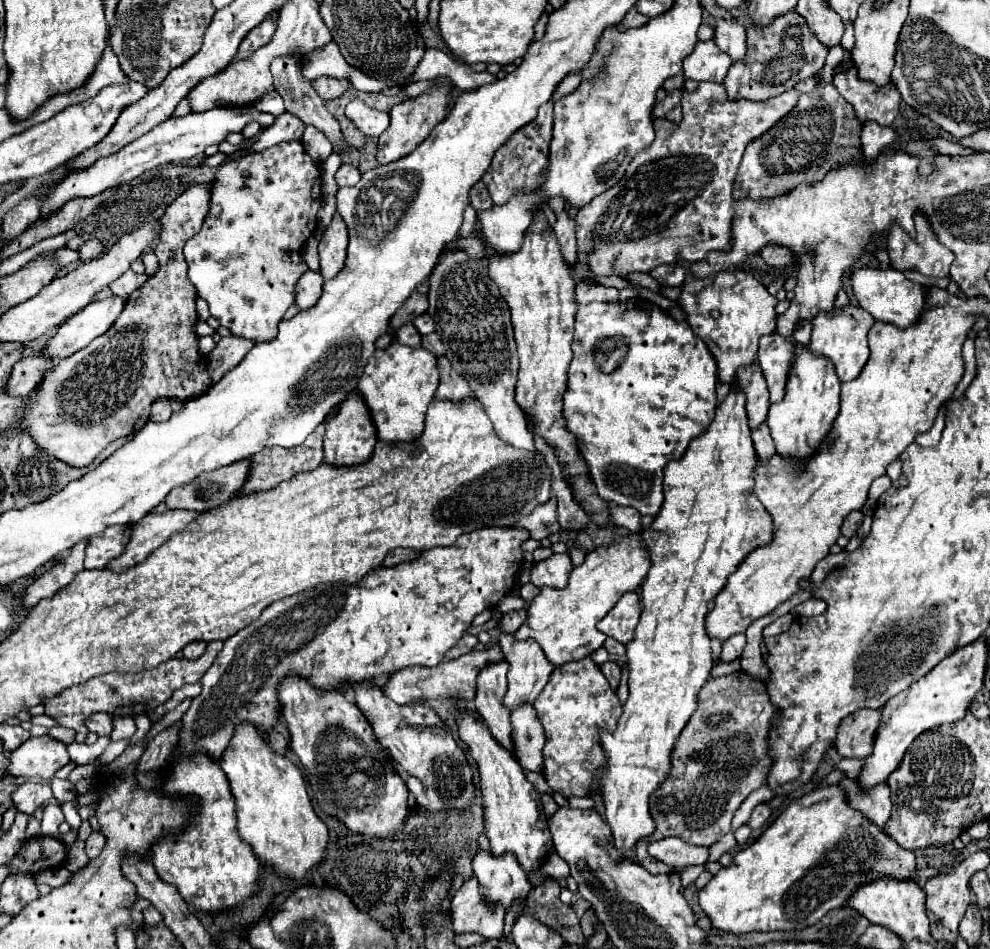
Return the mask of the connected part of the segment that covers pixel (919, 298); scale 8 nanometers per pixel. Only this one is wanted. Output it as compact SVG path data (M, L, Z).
M862 267L856 269L852 273L852 289L854 295L858 299L858 303L876 319L876 321L884 321L884 323L892 323L898 329L908 329L912 327L922 311L924 311L924 303L926 303L926 295L928 295L928 287L920 285L920 283L912 283L908 281L900 271L896 269L870 269L870 267Z

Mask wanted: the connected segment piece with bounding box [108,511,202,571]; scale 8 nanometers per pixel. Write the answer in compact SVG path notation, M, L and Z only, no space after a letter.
M166 511L166 513L148 513L142 517L142 521L136 523L136 531L132 531L130 545L126 547L126 553L118 557L118 561L110 561L108 569L128 569L130 565L136 565L144 561L154 549L164 545L172 535L184 531L188 523L196 521L202 513L196 511Z

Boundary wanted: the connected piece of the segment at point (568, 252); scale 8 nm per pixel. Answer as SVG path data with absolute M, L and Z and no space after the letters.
M558 213L556 225L554 225L554 235L560 243L560 253L568 265L574 263L574 221L568 217L568 213Z

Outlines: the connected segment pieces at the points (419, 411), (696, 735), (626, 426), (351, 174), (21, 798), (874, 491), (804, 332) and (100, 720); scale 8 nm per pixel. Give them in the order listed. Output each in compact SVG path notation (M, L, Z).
M394 341L386 349L374 351L374 355L368 359L362 377L358 379L356 391L370 411L378 439L394 445L404 441L416 441L422 435L424 415L430 401L434 399L436 387L436 357L426 349L412 349Z
M734 671L730 675L706 681L702 693L698 695L698 709L694 711L694 717L690 717L690 721L686 723L686 729L682 729L678 745L674 745L674 765L670 777L666 779L666 785L662 785L662 789L658 789L654 797L650 797L650 813L656 821L656 833L650 835L646 843L650 845L652 841L660 841L666 837L680 837L688 843L710 847L724 833L728 833L732 817L742 801L754 789L766 783L766 769L770 767L770 759L766 755L766 737L770 719L776 715L778 709L772 707L766 685L750 677L746 671Z
M642 299L578 305L572 351L574 359L568 369L564 417L568 431L578 439L592 481L602 499L634 507L642 515L654 517L664 501L664 467L672 459L682 457L688 443L700 437L714 419L718 377L716 359L706 343L690 329L688 321L676 321L668 311Z
M342 163L340 169L336 171L336 183L338 187L344 187L344 185L356 185L360 181L360 171L348 163Z
M28 781L12 793L12 803L18 807L18 811L26 811L30 815L38 807L50 803L50 799L52 799L52 789L50 789L50 783L46 783L46 781L42 781L42 783Z
M882 475L882 477L880 477L878 481L874 481L874 485L870 487L870 501L876 503L878 497L880 497L888 487L890 487L890 479L888 479L888 475Z
M800 321L796 325L796 331L794 331L794 341L798 345L808 345L810 343L810 333L812 333L812 323L810 321Z
M92 713L86 719L86 727L88 727L88 731L94 731L98 735L108 735L108 733L112 733L112 715L108 715L108 713Z

